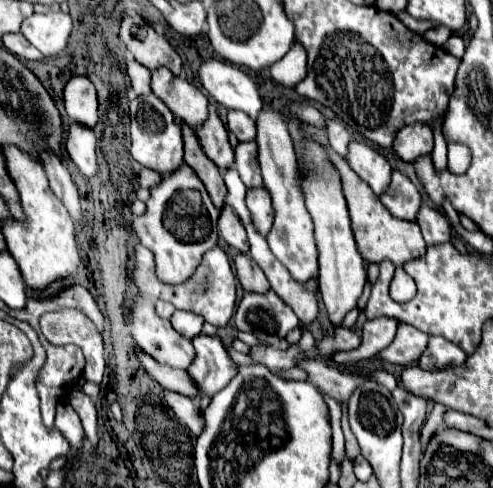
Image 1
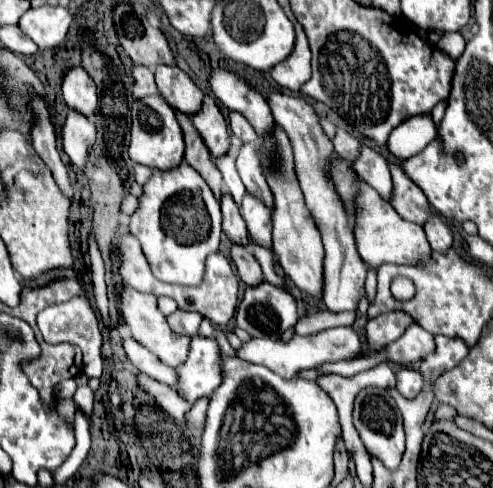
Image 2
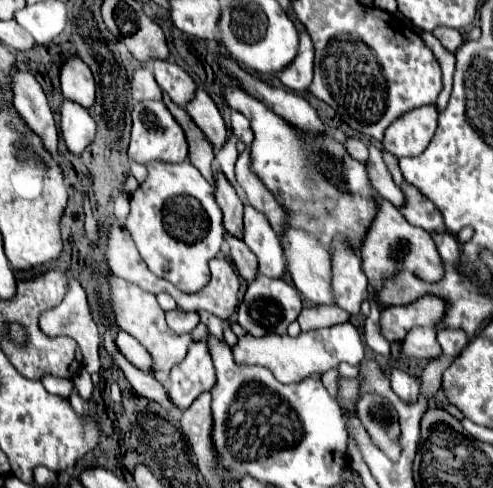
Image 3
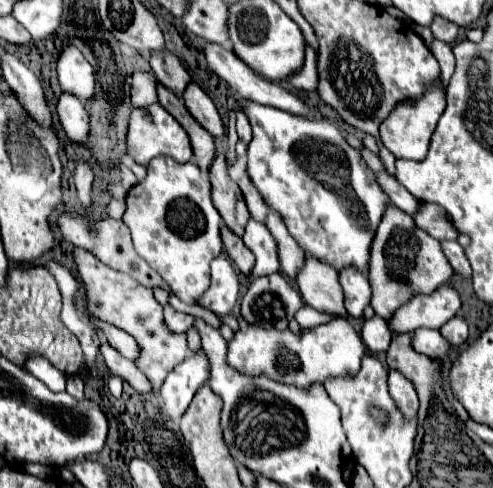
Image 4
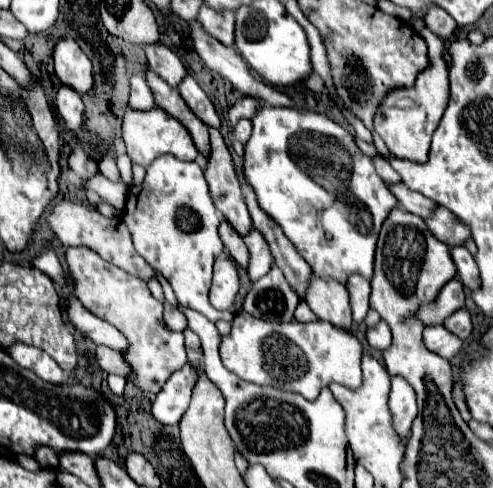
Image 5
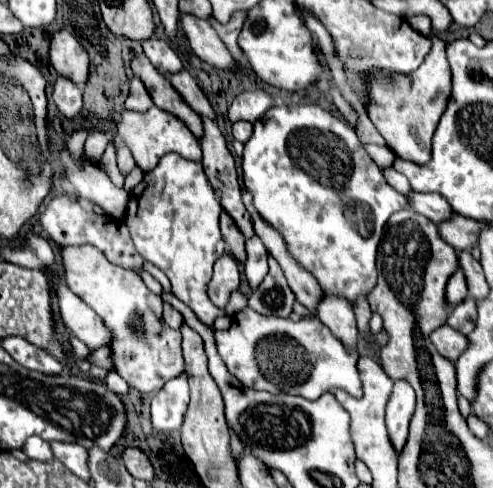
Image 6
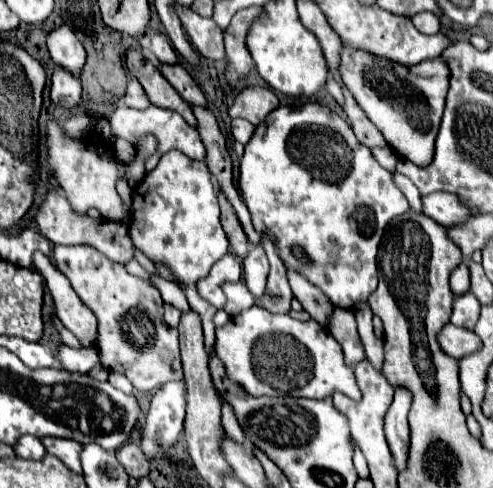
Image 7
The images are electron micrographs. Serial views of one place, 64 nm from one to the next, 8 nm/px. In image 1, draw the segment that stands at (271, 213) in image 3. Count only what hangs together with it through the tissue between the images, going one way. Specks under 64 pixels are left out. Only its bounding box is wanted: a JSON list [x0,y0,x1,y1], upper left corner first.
[234,142,264,188]

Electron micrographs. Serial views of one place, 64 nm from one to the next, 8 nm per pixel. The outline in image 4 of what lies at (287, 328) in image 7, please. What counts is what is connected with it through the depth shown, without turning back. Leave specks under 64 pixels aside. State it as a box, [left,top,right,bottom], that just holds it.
[226,316,364,390]

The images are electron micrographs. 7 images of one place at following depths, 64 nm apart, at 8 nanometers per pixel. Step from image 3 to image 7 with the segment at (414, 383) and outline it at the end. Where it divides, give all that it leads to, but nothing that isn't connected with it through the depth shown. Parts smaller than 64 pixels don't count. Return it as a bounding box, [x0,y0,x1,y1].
[384,388,410,470]

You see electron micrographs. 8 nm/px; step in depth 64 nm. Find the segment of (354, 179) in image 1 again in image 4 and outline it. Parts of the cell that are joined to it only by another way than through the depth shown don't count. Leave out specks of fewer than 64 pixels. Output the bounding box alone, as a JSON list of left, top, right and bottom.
[368,204,454,320]

